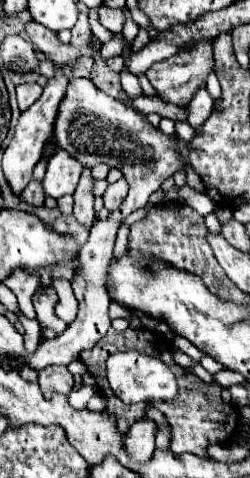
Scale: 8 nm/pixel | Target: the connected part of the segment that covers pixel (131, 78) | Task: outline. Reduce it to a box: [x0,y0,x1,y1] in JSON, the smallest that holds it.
[120,69,142,98]

